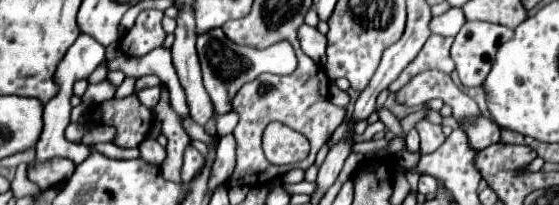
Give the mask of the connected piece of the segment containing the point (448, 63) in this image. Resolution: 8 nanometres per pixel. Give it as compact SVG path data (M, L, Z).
M429 36L429 40L425 42L423 50L417 54L417 58L403 70L403 74L389 84L391 92L397 92L403 88L403 84L407 84L415 74L421 74L425 70L443 70L443 72L451 72L455 68L451 56L449 56L449 48L453 44L453 38L445 38L445 36Z

